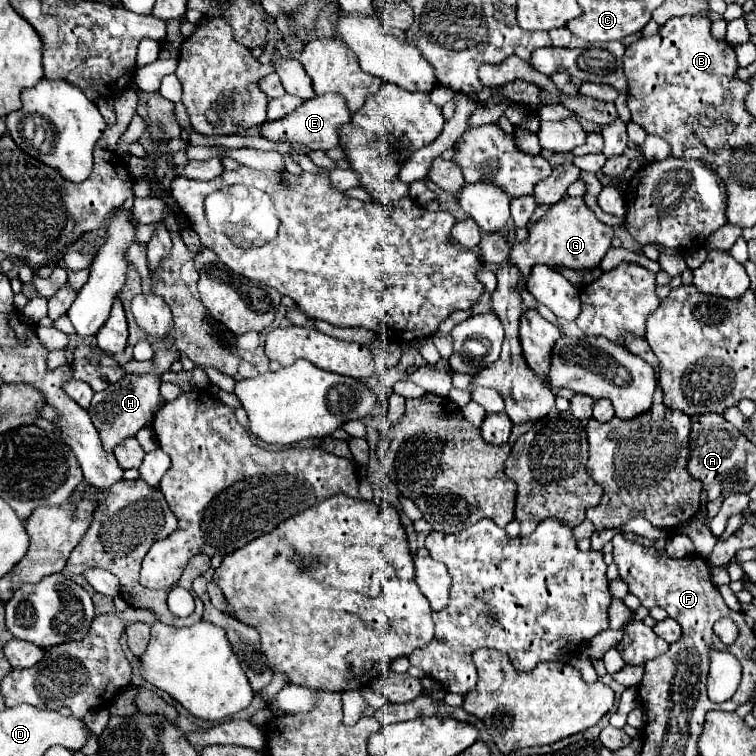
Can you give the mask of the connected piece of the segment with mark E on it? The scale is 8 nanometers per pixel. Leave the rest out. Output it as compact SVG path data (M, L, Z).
M329 93L329 95L321 95L315 97L311 101L305 101L303 105L299 105L299 109L295 109L293 113L289 113L287 117L279 119L279 121L267 121L265 125L259 127L259 133L263 139L271 141L271 143L301 143L309 149L333 149L339 145L339 125L349 123L351 121L351 113L345 105L345 99L337 93Z

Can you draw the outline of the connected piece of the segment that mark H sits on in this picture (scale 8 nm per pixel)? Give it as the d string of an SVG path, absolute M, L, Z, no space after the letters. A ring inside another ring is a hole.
M161 349L153 357L153 361L155 361L155 371L153 373L147 373L147 375L129 375L121 383L111 385L109 389L93 395L93 401L91 401L91 405L89 405L87 411L89 411L89 417L91 417L93 425L95 425L95 429L99 431L103 449L107 453L111 453L123 439L135 437L135 433L141 427L145 427L147 421L153 419L153 413L157 413L157 409L163 405L163 399L159 395L159 385L161 385L159 375L165 373L165 371L169 371L169 367L171 367L171 363L175 359L179 359L177 351Z

